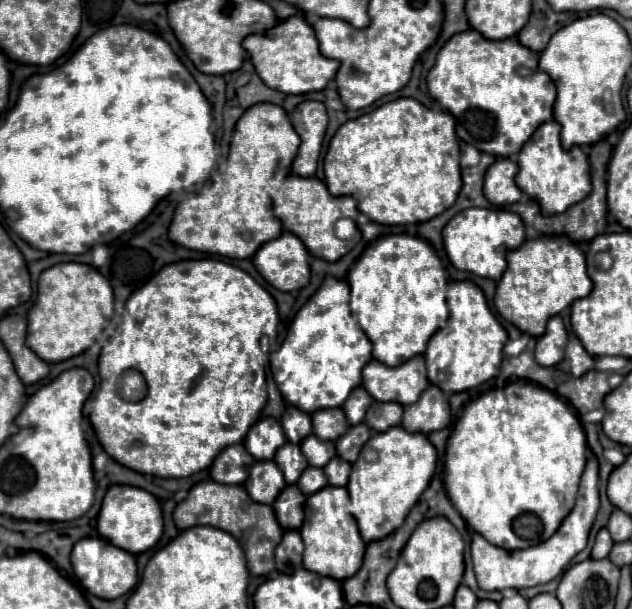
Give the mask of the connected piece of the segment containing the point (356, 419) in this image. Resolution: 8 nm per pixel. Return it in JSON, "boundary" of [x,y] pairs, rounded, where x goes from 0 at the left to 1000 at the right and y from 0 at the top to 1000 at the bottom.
{"boundary":[[[563,635],[554,645],[551,658],[541,665],[541,672],[544,672],[547,685],[551,685],[551,695],[554,698],[573,695],[576,691],[576,678],[579,678],[579,672],[582,672],[585,662],[589,662],[589,652],[582,649],[582,642],[576,635]]]}

